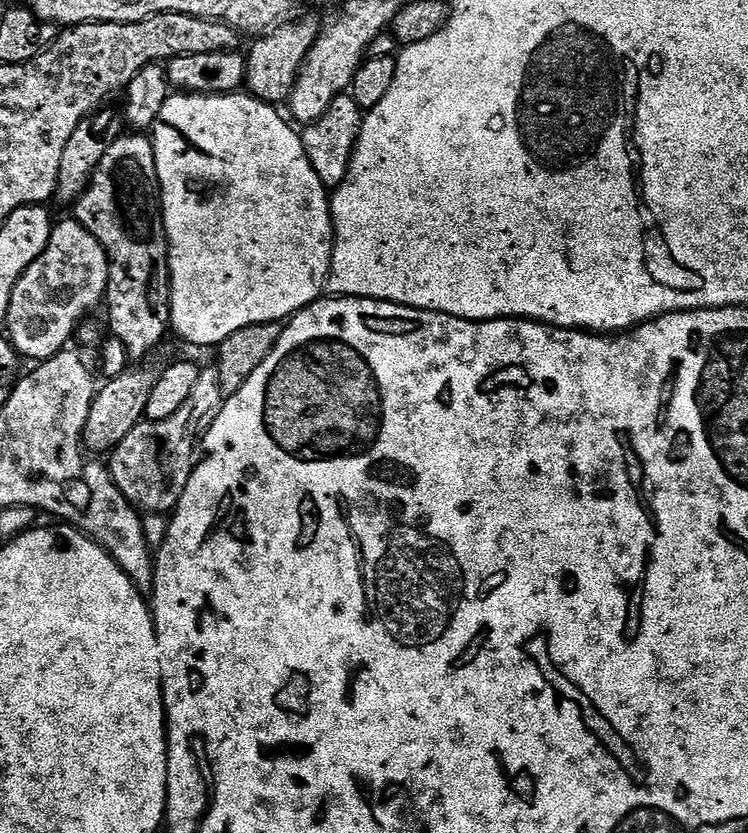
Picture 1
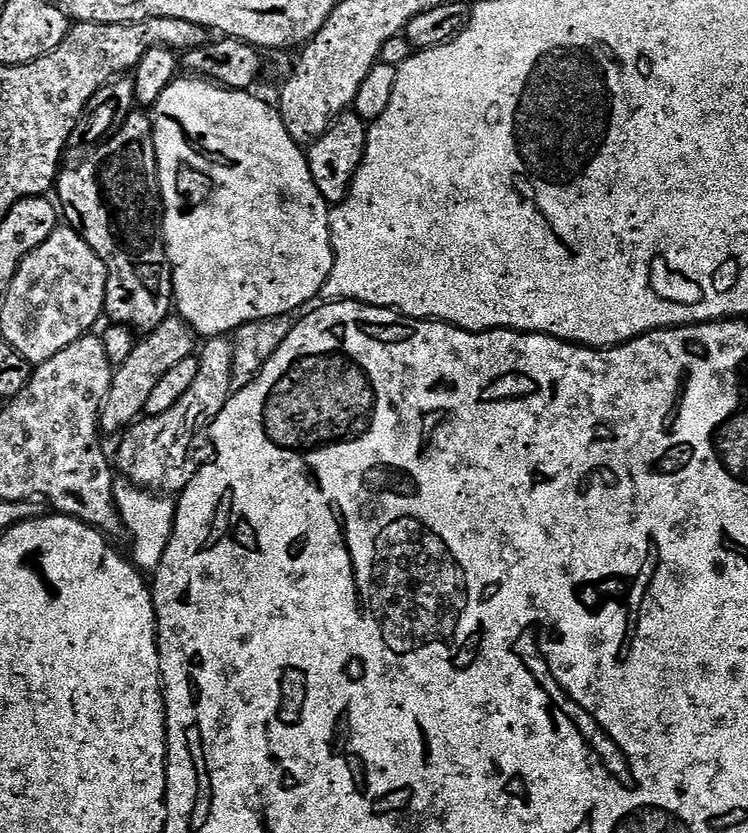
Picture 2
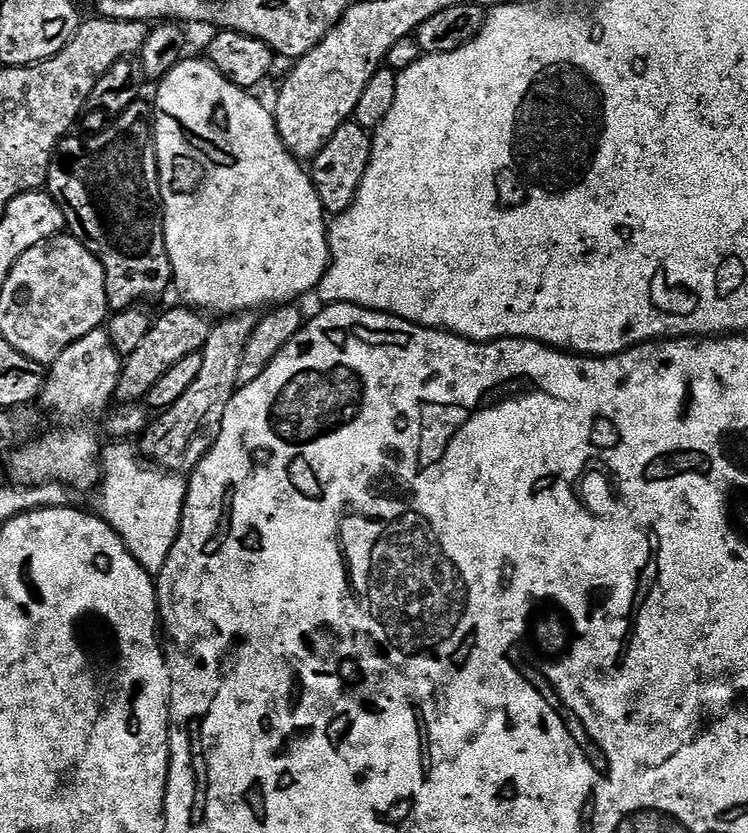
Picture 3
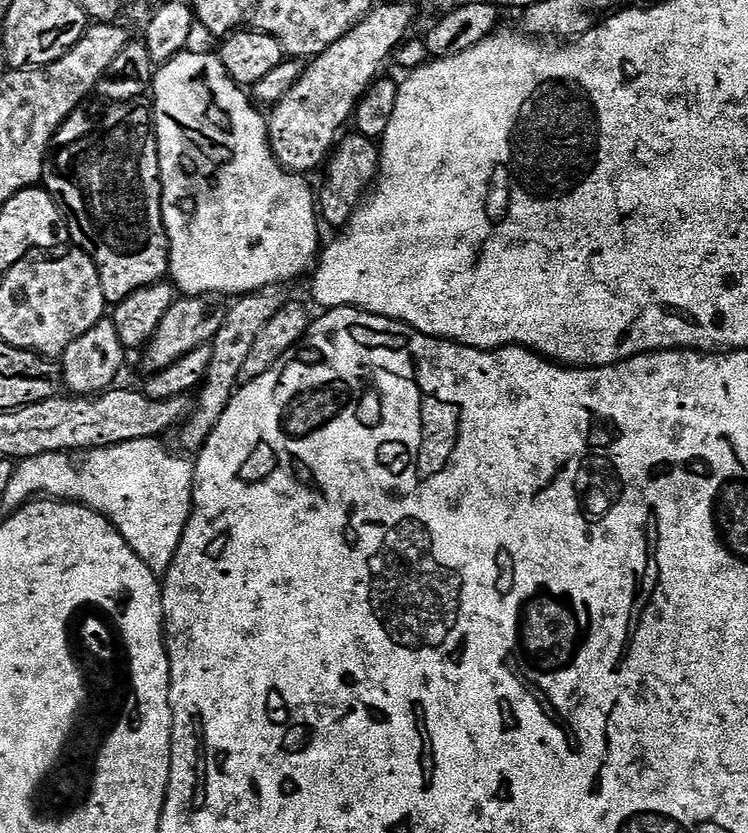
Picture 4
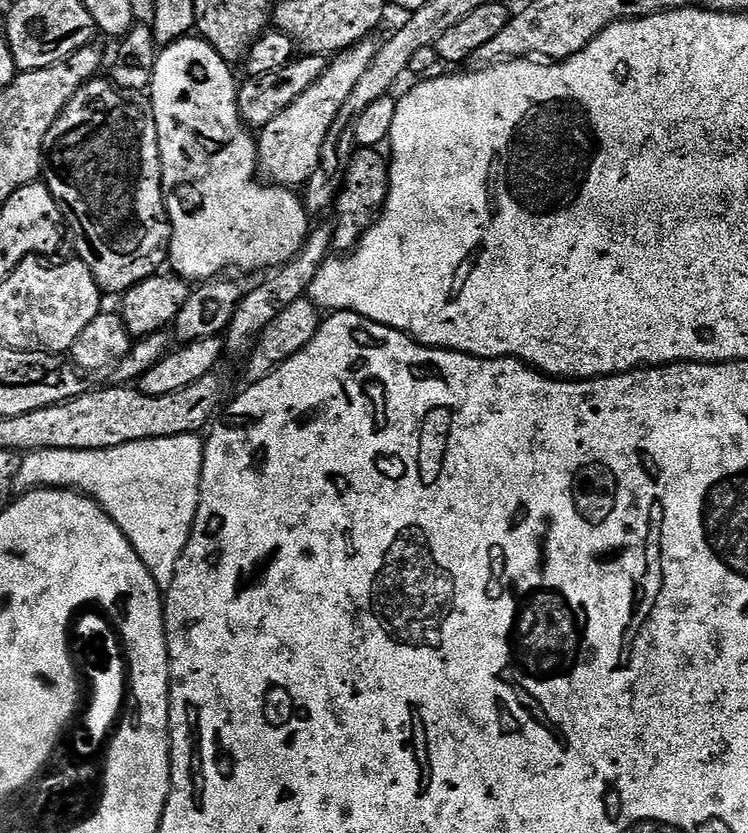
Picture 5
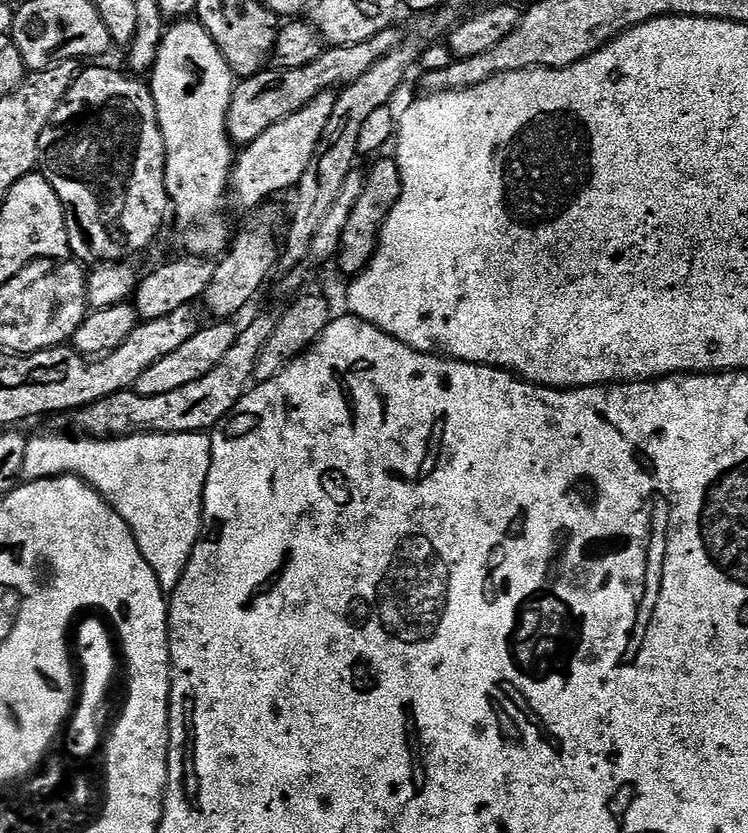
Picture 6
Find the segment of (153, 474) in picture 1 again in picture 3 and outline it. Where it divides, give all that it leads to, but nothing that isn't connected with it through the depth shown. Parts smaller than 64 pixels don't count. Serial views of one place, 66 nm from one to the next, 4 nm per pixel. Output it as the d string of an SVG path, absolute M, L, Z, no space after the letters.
M242 312L221 320L224 321L213 325L210 337L201 348L201 372L194 378L193 385L178 398L178 402L174 402L172 408L161 411L157 415L160 417L157 420L155 417L144 435L139 437L139 451L166 472L188 474L200 465L209 448L216 443L226 406L230 406L239 387L238 369L245 354L246 342L256 329L259 317L253 312Z

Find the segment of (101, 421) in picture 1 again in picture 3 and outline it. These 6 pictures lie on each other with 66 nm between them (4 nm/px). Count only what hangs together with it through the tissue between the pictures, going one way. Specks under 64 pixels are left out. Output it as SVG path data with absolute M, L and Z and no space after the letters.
M191 306L168 308L161 316L153 319L145 340L137 346L134 354L123 357L115 399L120 404L134 404L143 401L154 390L154 382L162 378L177 362L182 362L186 354L201 351L204 343L210 337L213 325L207 315L201 314Z

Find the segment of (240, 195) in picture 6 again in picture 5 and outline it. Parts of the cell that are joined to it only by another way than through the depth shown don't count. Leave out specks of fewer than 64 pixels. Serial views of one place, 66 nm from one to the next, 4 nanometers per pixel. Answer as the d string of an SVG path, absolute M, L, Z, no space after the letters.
M369 38L360 40L352 48L346 48L331 57L328 69L306 90L274 122L259 129L256 158L258 172L265 181L277 186L295 189L308 183L310 174L318 166L318 158L322 154L322 142L326 142L326 134L330 130L330 122L338 118L338 110L350 98L354 86L358 86L358 78L370 70L370 62L374 62L374 54L378 47L377 41Z

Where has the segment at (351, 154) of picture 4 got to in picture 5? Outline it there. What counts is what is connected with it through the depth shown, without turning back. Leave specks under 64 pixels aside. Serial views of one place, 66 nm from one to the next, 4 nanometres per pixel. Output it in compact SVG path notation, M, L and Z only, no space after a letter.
M357 147L352 156L348 159L348 167L342 173L342 183L340 193L336 195L334 213L336 212L336 222L332 227L332 247L337 253L347 254L356 247L356 243L364 237L364 231L374 222L374 217L383 208L388 197L388 165L383 151L374 148Z

